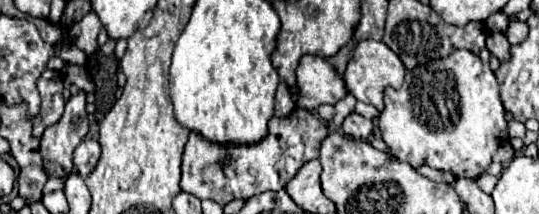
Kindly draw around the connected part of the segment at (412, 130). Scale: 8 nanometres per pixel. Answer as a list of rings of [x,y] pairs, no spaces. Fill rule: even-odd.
[[[466,49],[408,71],[400,89],[384,91],[384,103],[380,135],[392,155],[412,167],[430,165],[454,177],[474,179],[488,169],[494,151],[508,139],[496,75]]]

